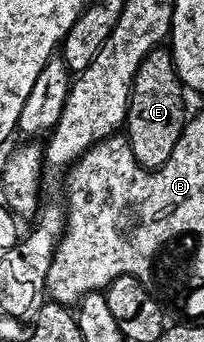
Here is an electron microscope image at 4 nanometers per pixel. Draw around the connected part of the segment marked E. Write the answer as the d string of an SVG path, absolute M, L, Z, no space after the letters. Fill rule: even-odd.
M164 47L150 50L132 80L126 120L130 151L134 151L134 159L138 159L144 169L157 169L170 159L170 151L174 151L174 143L178 143L180 132L184 130L184 96L186 90L176 74L171 52Z

